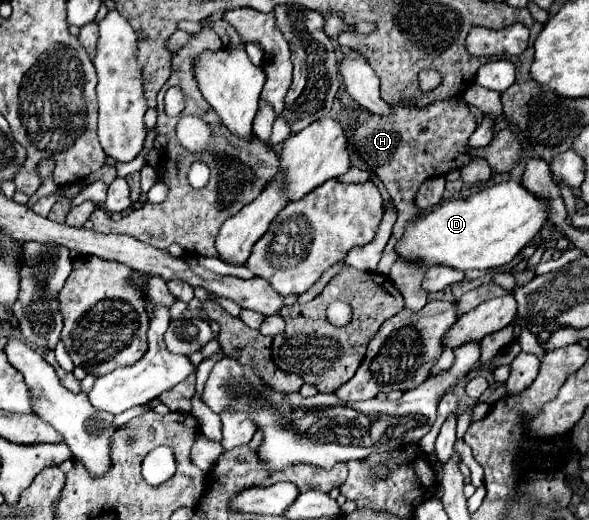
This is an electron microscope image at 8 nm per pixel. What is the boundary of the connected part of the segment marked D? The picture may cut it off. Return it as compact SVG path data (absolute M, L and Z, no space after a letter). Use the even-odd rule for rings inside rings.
M515 180L499 182L481 192L471 194L465 200L447 200L435 206L431 212L425 212L419 220L407 226L405 236L397 244L397 252L401 258L421 260L427 268L433 264L445 264L457 270L471 270L471 268L497 268L509 264L521 248L533 242L533 238L541 232L543 226L549 224L549 200L541 200L531 194L527 188L517 184Z

